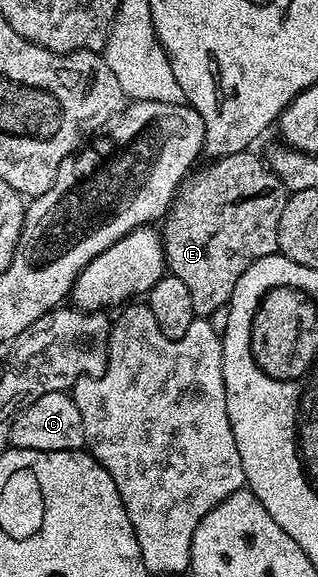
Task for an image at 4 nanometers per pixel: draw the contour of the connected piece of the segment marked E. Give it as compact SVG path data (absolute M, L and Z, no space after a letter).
M245 150L238 154L230 154L222 156L211 161L209 168L204 168L201 172L193 171L181 183L166 215L163 217L162 223L162 239L164 242L164 263L167 271L171 275L182 278L182 283L185 284L186 290L190 290L190 298L194 302L194 310L197 317L212 318L215 317L215 312L225 307L228 301L232 299L234 294L234 286L238 286L238 278L242 278L242 274L246 274L248 267L254 262L258 262L267 256L277 255L278 252L278 222L282 219L282 210L286 206L289 198L289 191L285 188L284 183L280 181L270 169L263 159L260 160L255 156L255 151Z

